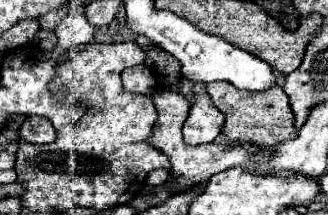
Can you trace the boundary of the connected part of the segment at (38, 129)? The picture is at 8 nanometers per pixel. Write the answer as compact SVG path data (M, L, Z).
M29 117L21 129L21 143L37 143L37 145L43 145L43 143L53 143L55 141L55 129L51 125L49 119L45 117Z

